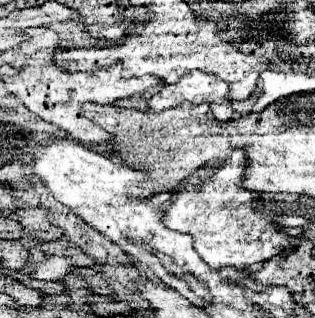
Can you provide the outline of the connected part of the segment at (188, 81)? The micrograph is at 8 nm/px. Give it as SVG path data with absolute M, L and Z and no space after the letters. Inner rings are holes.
M193 71L181 77L181 81L173 85L163 85L151 99L149 107L157 113L169 107L183 105L185 101L199 105L203 101L211 103L211 111L219 121L227 121L233 117L233 105L229 99L229 85L213 73Z

